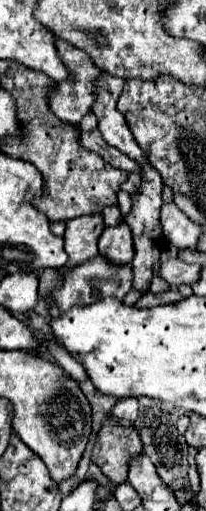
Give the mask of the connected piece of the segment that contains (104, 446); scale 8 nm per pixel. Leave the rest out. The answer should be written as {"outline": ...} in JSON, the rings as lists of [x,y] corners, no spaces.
{"outline":[[[106,415],[92,451],[92,463],[98,465],[114,485],[120,485],[126,481],[128,459],[138,453],[142,453],[142,443],[136,429]]]}

